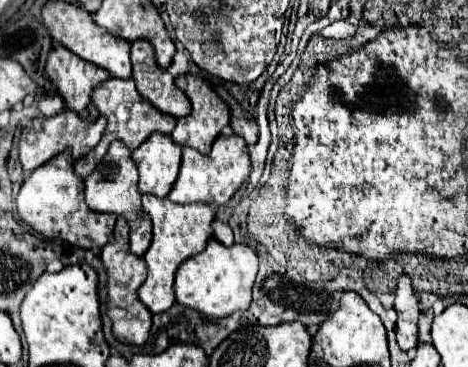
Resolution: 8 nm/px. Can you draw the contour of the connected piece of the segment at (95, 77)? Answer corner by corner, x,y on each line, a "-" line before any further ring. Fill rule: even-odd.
59,45
49,51
45,77
57,85
57,91
61,93
67,109
81,113
81,117
87,121
97,119
99,113
90,103
91,91
101,81
111,77
105,69
83,61
81,57

